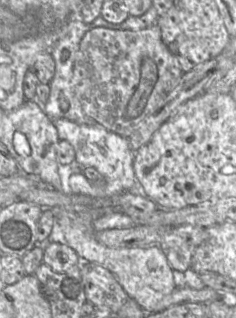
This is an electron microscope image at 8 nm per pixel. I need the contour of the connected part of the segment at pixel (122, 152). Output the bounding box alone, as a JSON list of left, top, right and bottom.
[54,118,139,200]

